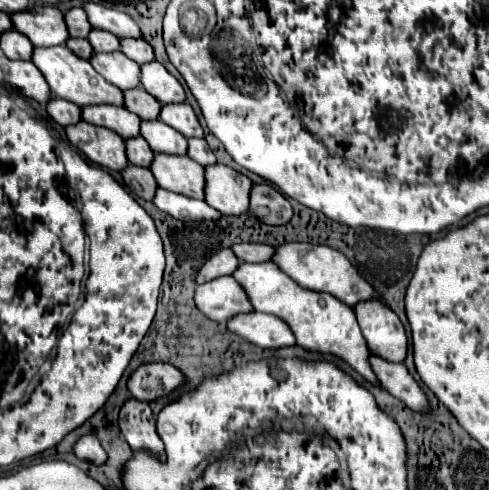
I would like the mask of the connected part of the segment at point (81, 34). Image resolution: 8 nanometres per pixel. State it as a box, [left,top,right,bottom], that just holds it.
[64,8,92,38]

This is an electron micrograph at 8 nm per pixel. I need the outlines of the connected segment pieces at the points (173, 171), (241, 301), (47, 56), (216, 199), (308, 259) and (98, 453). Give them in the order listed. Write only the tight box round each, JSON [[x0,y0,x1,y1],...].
[[150,154,204,198],[196,276,252,322],[32,46,124,106],[206,164,252,216],[274,242,380,308],[74,434,108,466]]

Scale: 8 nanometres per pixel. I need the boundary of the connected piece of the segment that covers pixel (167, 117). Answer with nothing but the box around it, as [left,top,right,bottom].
[160,104,202,138]

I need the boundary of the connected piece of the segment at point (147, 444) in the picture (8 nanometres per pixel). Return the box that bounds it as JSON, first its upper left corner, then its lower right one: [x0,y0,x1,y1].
[120,398,166,460]

